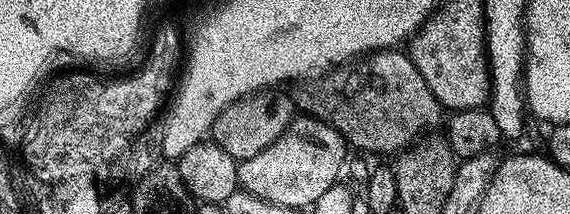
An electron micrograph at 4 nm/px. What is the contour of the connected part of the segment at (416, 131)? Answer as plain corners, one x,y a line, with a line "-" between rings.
402,49
376,50
374,54
364,57
358,63
359,70
347,71
347,68
336,68
326,76
314,79
303,91
297,94
297,102
303,106
312,118
327,122
332,126
348,147
356,146
356,151
371,154
398,155
412,145
430,126
435,126
444,117
444,107
440,106
437,96
429,92
429,84
425,84
425,76
417,72
410,57

